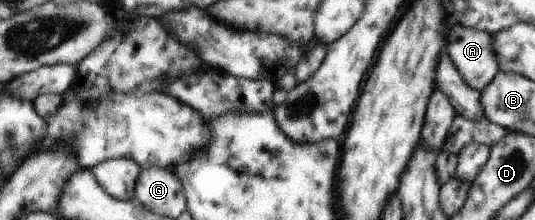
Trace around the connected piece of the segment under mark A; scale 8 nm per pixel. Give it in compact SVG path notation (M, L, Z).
M460 24L448 32L448 56L461 77L479 91L491 83L499 71L492 38L489 32L464 28Z

